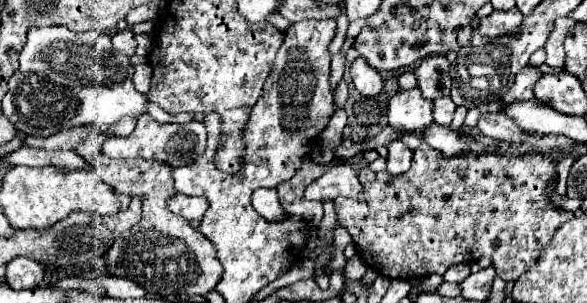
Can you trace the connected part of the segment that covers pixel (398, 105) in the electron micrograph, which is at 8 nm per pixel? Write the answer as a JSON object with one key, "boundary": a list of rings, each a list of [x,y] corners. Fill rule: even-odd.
{"boundary":[[[418,86],[412,90],[398,90],[388,102],[388,122],[390,126],[402,130],[422,130],[432,124],[432,100],[422,98]]]}

